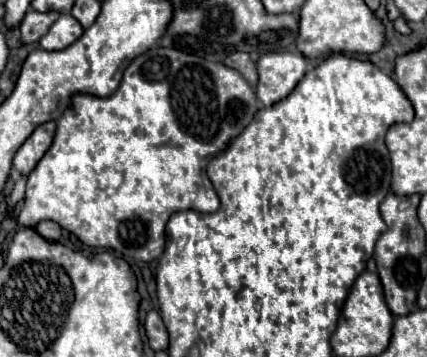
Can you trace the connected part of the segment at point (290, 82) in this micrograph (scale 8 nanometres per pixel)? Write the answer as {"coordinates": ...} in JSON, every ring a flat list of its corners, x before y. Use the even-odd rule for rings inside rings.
{"coordinates":[[265,53,257,61,259,83,255,89,257,99,267,107,281,101,295,89,303,73,307,71,307,61,301,53]]}

